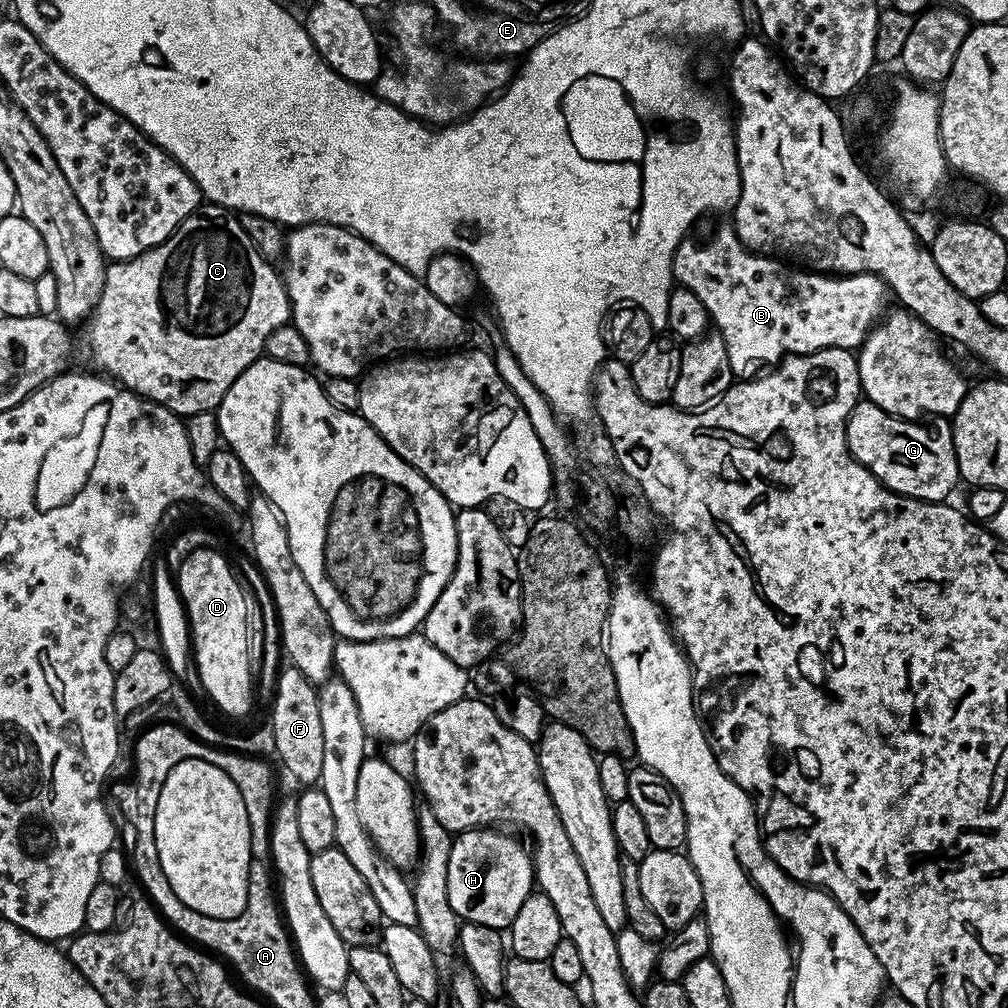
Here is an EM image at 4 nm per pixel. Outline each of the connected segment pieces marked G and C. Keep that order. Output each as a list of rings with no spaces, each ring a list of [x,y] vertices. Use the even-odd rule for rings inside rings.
[[[861,398],[856,401],[844,433],[850,455],[892,492],[915,500],[944,502],[961,483],[949,417],[937,416],[927,422],[904,420]]]
[[[205,203],[197,208],[193,215],[186,217],[178,226],[178,230],[174,230],[174,234],[166,238],[166,242],[138,254],[138,258],[117,260],[105,267],[102,294],[87,317],[83,328],[85,327],[84,340],[88,343],[88,356],[92,359],[93,369],[99,370],[105,377],[111,378],[131,392],[145,396],[147,400],[165,404],[174,415],[189,418],[219,408],[226,390],[230,390],[233,382],[253,362],[264,356],[266,338],[270,338],[270,334],[278,330],[278,326],[289,323],[291,318],[292,303],[288,301],[288,292],[284,289],[281,273],[273,265],[264,261],[262,254],[254,246],[254,242],[250,242],[250,234],[242,230],[239,219],[229,209],[221,208],[218,204]]]

